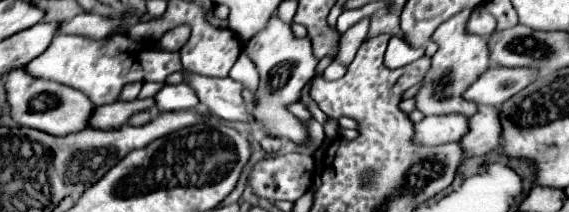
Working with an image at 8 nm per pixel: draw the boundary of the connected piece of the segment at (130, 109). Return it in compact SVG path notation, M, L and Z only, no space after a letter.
M153 98L147 100L133 100L133 102L115 102L115 104L107 104L107 106L97 106L95 112L91 114L89 120L89 128L103 128L103 130L111 130L111 128L119 128L123 126L131 114L153 108L155 102Z

